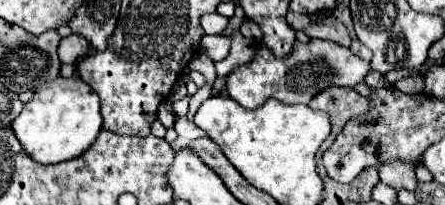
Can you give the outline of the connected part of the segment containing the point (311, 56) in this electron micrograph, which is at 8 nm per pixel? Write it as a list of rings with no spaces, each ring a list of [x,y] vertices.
[[[310,39],[308,43],[294,41],[292,53],[276,57],[264,43],[258,43],[250,63],[238,65],[226,77],[226,91],[242,107],[254,109],[266,99],[274,97],[284,103],[310,103],[320,91],[328,87],[356,87],[370,73],[370,63],[352,55],[350,49],[324,39]]]

